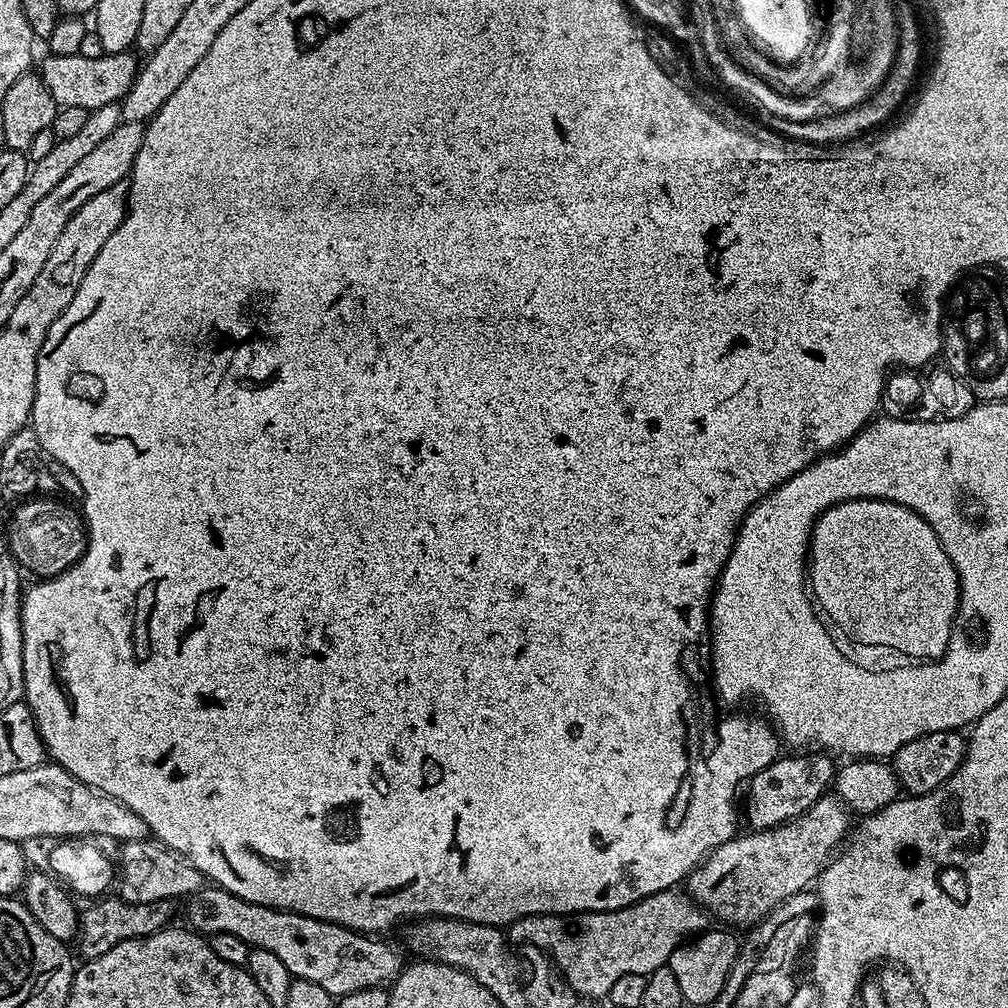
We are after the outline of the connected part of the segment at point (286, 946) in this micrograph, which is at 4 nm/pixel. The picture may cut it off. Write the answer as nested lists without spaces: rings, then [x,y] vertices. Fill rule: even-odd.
[[[205,886],[193,896],[187,897],[186,904],[188,904],[189,920],[187,923],[195,931],[207,934],[209,937],[214,934],[235,934],[237,938],[242,938],[242,942],[248,944],[249,949],[270,950],[270,954],[275,954],[284,963],[286,970],[290,970],[293,978],[315,982],[317,986],[322,986],[322,990],[326,990],[326,994],[334,998],[364,992],[367,988],[384,988],[391,985],[406,964],[406,960],[400,957],[399,950],[391,948],[384,938],[373,938],[363,932],[343,928],[341,924],[315,920],[297,912],[285,912],[270,906],[251,904],[230,894],[225,888]]]

